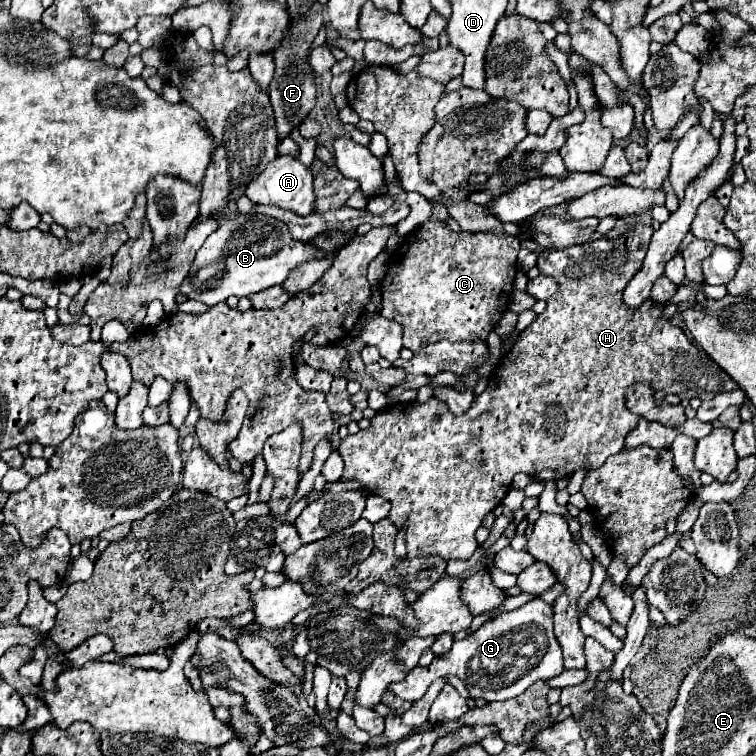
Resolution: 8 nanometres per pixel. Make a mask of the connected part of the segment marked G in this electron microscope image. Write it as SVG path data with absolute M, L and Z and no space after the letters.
M534 598L518 610L504 612L482 624L466 638L456 640L452 648L446 654L436 656L430 666L412 668L402 682L392 682L388 690L402 700L416 702L436 678L452 674L466 684L470 698L484 698L488 702L516 698L536 680L548 680L564 672L560 646L556 644L552 632L552 612L552 604L544 602L542 598Z

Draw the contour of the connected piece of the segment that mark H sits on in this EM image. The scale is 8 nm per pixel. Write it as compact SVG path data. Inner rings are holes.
M632 224L628 232L624 232L620 238L598 238L598 240L590 240L586 244L580 244L580 246L568 246L564 250L542 250L538 252L538 262L536 262L536 268L540 270L540 274L544 276L552 276L556 282L558 282L558 292L552 294L552 298L546 300L546 310L542 314L538 314L534 318L534 322L524 328L520 332L520 336L516 338L514 346L500 358L500 364L492 370L494 376L488 378L488 386L482 394L478 394L470 406L470 410L462 416L454 416L448 406L444 402L440 402L438 398L430 398L426 404L408 404L408 406L386 406L382 408L374 418L370 418L370 426L366 430L358 430L356 434L348 434L340 446L338 446L338 454L342 456L344 460L344 474L340 478L340 482L360 482L360 492L364 494L374 494L374 496L382 496L386 498L392 508L390 508L390 514L388 518L398 526L398 528L404 528L406 530L406 546L408 546L408 558L420 558L420 556L440 556L442 560L468 560L476 548L478 548L478 542L474 538L474 532L476 528L480 526L482 518L494 508L500 504L500 500L504 498L504 494L508 492L510 484L512 484L512 478L514 474L518 472L526 472L530 478L534 480L544 480L544 482L556 482L556 480L562 480L562 478L572 478L572 474L580 468L586 468L586 470L596 470L600 468L608 456L614 456L618 454L622 448L624 448L624 442L626 442L626 436L636 428L636 424L642 420L638 414L632 414L628 408L626 408L626 392L630 386L642 382L642 384L648 384L654 392L658 390L664 390L664 392L670 392L670 394L678 394L680 398L700 398L700 400L710 400L714 398L716 394L720 392L730 392L730 390L736 390L736 382L732 382L732 378L720 368L716 366L704 352L700 352L688 338L686 334L682 332L682 328L674 326L668 318L662 316L662 304L658 304L656 300L648 298L646 302L640 304L640 308L632 310L624 304L622 300L622 294L624 294L624 288L628 286L628 282L636 276L636 272L640 270L642 266L642 260L646 256L646 250L648 250L648 242L650 242L650 236L652 236L652 228L646 226L646 224Z

